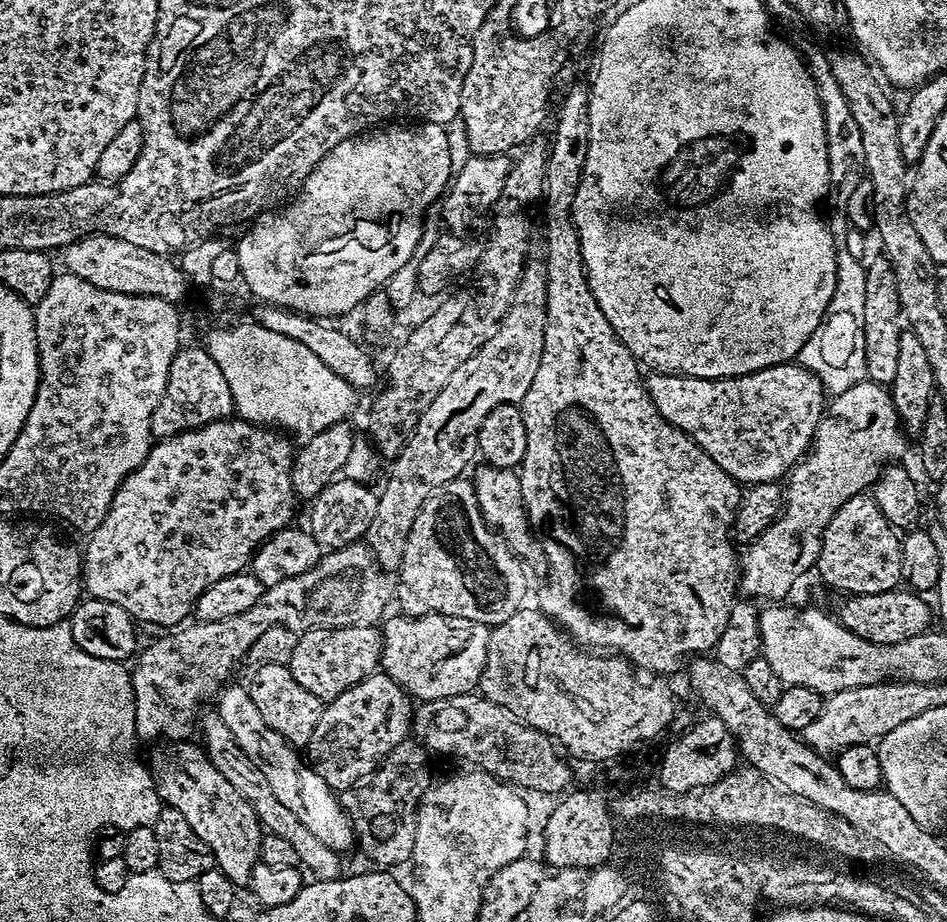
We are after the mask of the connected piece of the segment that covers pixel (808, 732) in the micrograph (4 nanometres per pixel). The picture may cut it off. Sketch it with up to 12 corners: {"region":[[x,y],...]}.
{"region":[[920,682],[838,691],[800,733],[823,756],[919,716]]}

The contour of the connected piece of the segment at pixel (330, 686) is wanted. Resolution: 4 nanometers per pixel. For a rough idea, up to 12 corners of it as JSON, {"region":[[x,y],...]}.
{"region":[[376,626],[310,630],[288,669],[327,702],[380,668]]}

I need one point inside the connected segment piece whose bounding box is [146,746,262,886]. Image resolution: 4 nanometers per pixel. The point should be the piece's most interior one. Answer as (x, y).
(185, 778)

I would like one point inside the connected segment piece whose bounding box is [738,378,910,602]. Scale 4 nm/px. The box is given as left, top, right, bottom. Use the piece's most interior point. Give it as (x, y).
(860, 433)

